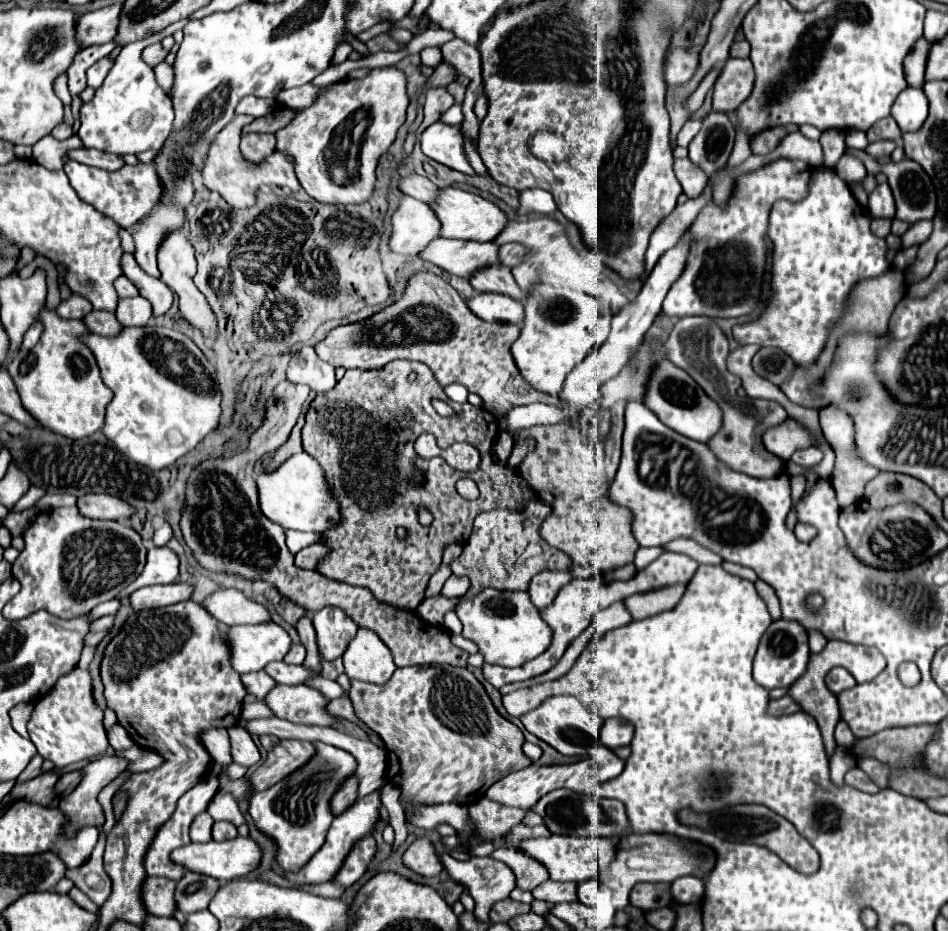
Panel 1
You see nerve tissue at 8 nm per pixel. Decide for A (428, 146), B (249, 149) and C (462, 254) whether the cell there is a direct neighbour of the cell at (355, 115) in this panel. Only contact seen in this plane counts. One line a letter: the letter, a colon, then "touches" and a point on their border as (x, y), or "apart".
A: apart
B: touches (275, 140)
C: apart

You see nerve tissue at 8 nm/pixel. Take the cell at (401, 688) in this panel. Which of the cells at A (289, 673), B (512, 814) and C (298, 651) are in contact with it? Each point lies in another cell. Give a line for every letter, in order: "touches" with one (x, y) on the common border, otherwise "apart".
A: apart
B: touches (476, 801)
C: apart

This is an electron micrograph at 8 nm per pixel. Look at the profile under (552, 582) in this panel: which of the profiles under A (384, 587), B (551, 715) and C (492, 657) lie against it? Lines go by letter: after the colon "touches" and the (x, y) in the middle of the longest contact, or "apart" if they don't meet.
A: apart
B: apart
C: touches (531, 601)

